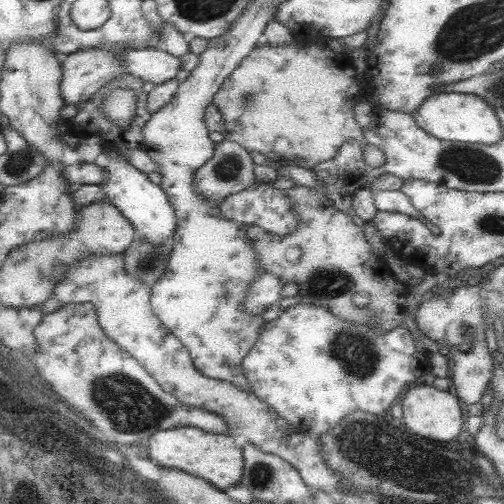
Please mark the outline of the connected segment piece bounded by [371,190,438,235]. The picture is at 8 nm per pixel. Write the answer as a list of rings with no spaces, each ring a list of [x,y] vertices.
[[[373,190],[371,197],[377,211],[405,215],[423,223],[434,235],[438,233],[438,228],[434,224],[427,223],[400,190]]]

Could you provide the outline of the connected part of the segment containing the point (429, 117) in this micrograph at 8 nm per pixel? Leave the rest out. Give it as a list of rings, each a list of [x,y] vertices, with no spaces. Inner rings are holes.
[[[439,92],[425,99],[417,110],[413,111],[411,117],[419,128],[437,140],[491,145],[503,136],[503,130],[493,109],[481,98],[471,94]]]

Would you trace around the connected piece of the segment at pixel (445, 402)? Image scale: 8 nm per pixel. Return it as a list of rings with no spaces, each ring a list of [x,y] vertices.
[[[412,385],[399,397],[398,401],[402,408],[403,426],[423,438],[435,438],[435,440],[451,440],[461,432],[463,416],[461,406],[455,395],[448,391],[436,389],[433,386]]]

